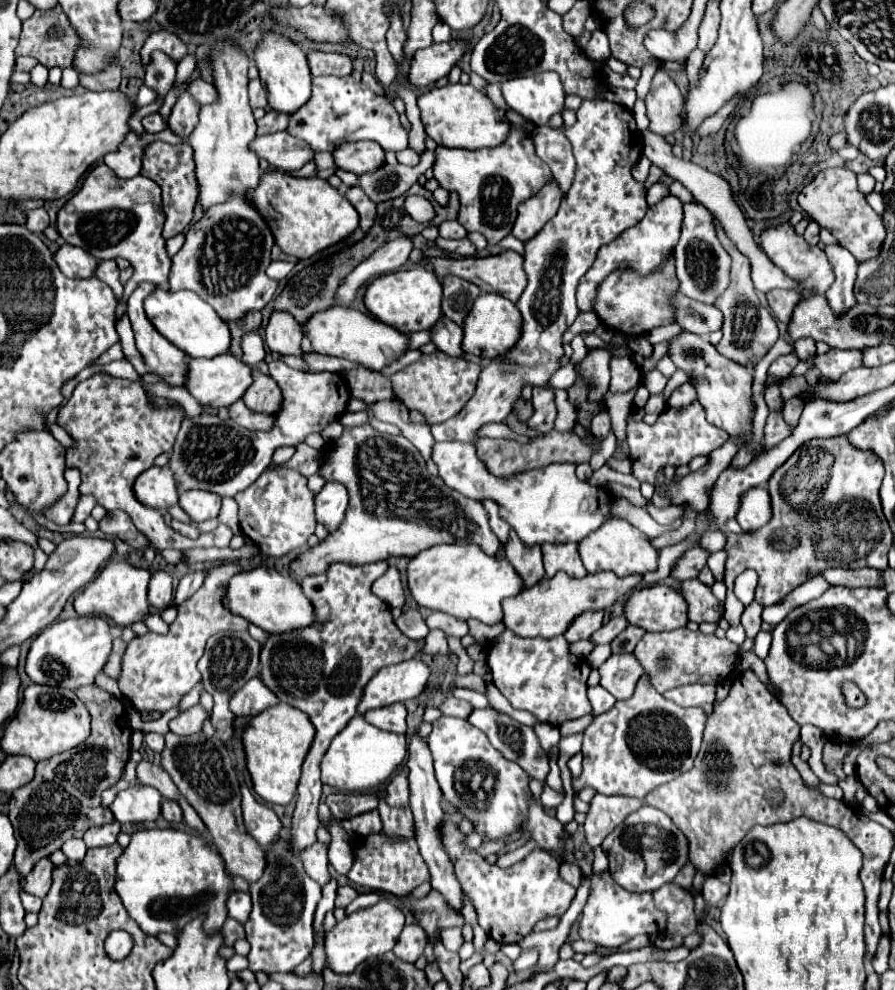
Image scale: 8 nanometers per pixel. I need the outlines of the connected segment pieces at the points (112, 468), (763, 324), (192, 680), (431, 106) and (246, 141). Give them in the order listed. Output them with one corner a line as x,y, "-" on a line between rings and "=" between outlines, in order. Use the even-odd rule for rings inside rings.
96,373
92,375
90,379
82,381
76,385
72,397
68,399
68,403
64,407
60,407
60,413
58,413
58,425
64,427
70,437
76,441
76,447
70,449
66,453
66,467
78,467
80,473
82,473
82,485
80,485
80,493
92,493
98,501
98,505
102,505
106,511
114,511
114,509
122,509
130,515
132,523
136,525
136,529
140,533
144,533
152,547
162,551
162,549
170,549
170,547
176,547
176,549
192,549
192,547
228,547
230,545
230,539
232,539
232,531
224,525
218,525
212,533
202,533
198,539
186,539
186,537
180,537
178,533
174,533
166,523
164,519
160,517
160,511
156,509
150,509
150,507
144,507
136,501
134,497
134,491
132,491
132,485
134,485
134,479
152,467
152,461
160,455
160,453
168,453
174,445
174,439
176,439
176,433
180,429
180,421
182,421
182,407
178,405
172,405
170,409
152,409
146,401
146,395
144,395
144,389
140,383
136,381
128,381
128,379
118,379
118,377
112,377
108,373
=
716,223
716,231
718,231
718,239
720,243
724,245
724,249
730,253
732,257
732,283
728,287
728,291
714,303
716,309
722,311
724,315
724,325
722,325
722,341
716,345
716,349
720,351
720,355
732,359
734,363
740,363
740,365
756,365
768,351
770,347
776,343
778,339
778,325
776,325
776,319
772,317
770,309
766,305
760,303
758,295
756,295
756,289
752,285
752,279
750,279
750,265
748,265
748,259
738,253
738,249
728,241
728,237
720,231
718,223
=
222,565
222,567
210,569
198,593
194,593
190,599
178,605
178,617
170,625
168,635
146,633
142,637
134,637
128,643
128,649
122,659
122,675
118,679
118,685
120,685
120,691
132,699
134,709
138,711
156,709
164,713
172,707
178,707
180,699
200,681
200,671
196,669
196,663
200,655
204,653
204,643
216,631
248,627
246,619
232,615
222,605
226,581
236,571
242,571
242,567
240,565
=
454,83
446,87
434,87
418,97
420,119
426,127
426,135
442,147
458,149
482,149
496,147
508,133
508,117
492,105
492,101
476,91
470,83
=
218,43
218,53
212,61
214,85
218,89
218,101
200,109
200,121
188,135
188,143
194,149
194,175
198,181
198,203
204,211
208,207
226,203
232,195
244,195
260,183
258,155
250,149
256,137
256,121
248,105
248,57
232,47
232,43

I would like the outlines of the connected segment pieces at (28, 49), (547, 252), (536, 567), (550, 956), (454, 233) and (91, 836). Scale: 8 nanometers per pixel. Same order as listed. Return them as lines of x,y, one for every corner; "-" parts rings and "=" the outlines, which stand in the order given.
60,7
48,9
48,11
34,11
34,15
26,21
22,21
22,33
20,33
20,43
16,47
18,57
34,57
40,65
46,69
60,67
60,69
74,69
72,59
76,57
76,47
82,47
80,35
72,31
72,23
68,23
68,17
=
592,99
582,101
576,117
576,123
564,133
572,143
576,157
574,183
558,213
524,245
524,271
528,277
528,287
516,303
520,315
524,317
524,327
520,327
520,343
516,343
508,355
490,359
484,365
474,397
458,415
444,423
432,425
432,435
436,441
452,441
456,437
458,441
474,443
474,433
478,427
492,421
504,421
508,417
512,403
520,399
520,391
526,385
544,387
554,392
556,430
569,431
576,424
576,411
569,402
567,392
553,389
548,383
560,369
560,361
564,357
562,335
580,313
576,307
576,285
592,267
596,251
628,227
636,225
648,209
644,185
634,181
630,175
634,163
642,155
640,131
636,129
632,113
618,103
=
510,531
510,541
506,545
506,559
514,567
514,571
520,575
524,589
532,587
544,577
540,547
530,547
530,549
524,547
514,531
=
584,875
582,883
578,887
578,893
572,901
572,905
568,907
568,911
560,917
558,927
542,932
530,933
528,937
524,937
518,945
530,945
530,937
534,937
534,943
540,947
540,961
536,965
536,969
540,973
548,973
552,971
555,964
559,960
559,950
562,941
568,937
568,929
570,925
578,919
586,899
590,895
590,877
=
444,221
438,229
440,229
440,237
444,239
462,239
468,233
458,221
=
112,821
100,827
90,827
84,833
84,843
86,847
102,847
102,845
112,845
116,843
116,837
120,833
120,823

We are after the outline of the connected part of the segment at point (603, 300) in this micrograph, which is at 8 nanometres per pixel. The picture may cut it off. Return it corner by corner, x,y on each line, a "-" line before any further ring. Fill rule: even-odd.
670,255
660,267
656,267
656,271
648,275
640,275
638,271
628,271
628,269
612,271
612,275
608,275
604,283
600,283
600,289
596,291
596,299
592,307
600,317
600,321
610,329
622,333
628,339
640,337
656,327
670,325
676,321
674,301
676,301
678,285
680,283
676,279
674,259

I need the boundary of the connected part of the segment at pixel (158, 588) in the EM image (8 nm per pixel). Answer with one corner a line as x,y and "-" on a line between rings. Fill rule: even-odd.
166,571
152,573
150,585
148,585
148,601
152,607
156,607
160,611
164,611
168,607
176,607
170,573
166,573

